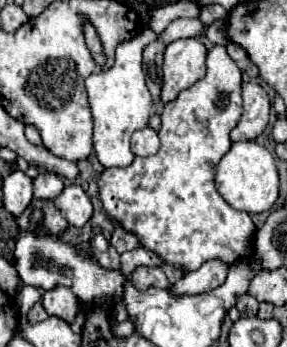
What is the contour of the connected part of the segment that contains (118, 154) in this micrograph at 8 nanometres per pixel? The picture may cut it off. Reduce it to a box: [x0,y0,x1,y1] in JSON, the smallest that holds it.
[85,16,227,168]

